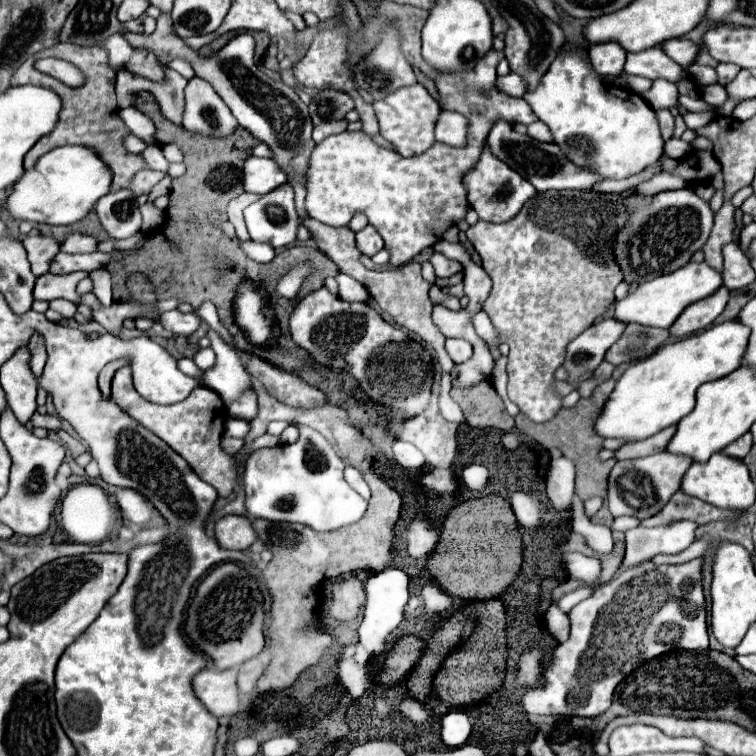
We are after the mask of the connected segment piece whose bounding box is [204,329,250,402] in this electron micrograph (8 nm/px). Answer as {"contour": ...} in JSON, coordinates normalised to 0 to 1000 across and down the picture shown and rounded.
{"contour":[[[276,437],[275,447],[286,468],[286,484],[270,492],[270,511],[288,519],[296,526],[296,532],[312,529],[320,513],[331,511],[328,495],[320,487],[315,468],[302,455],[296,455],[283,437]]]}

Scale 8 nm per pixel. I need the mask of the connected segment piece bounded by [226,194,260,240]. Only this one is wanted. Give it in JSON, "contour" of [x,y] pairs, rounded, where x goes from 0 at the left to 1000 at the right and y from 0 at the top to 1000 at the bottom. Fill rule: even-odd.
{"contour":[[[320,257],[315,262],[310,262],[302,275],[299,275],[299,283],[302,283],[302,291],[310,296],[312,302],[312,310],[320,315],[320,317],[328,317],[328,307],[325,307],[325,296],[323,296],[323,288],[320,288],[320,278],[333,270],[339,262],[344,259],[333,259],[333,257]]]}

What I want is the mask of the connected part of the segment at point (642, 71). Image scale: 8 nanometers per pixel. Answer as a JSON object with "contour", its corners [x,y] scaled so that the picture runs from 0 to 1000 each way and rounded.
{"contour":[[[862,61],[849,69],[831,71],[828,85],[825,85],[825,95],[836,98],[836,101],[849,101],[857,106],[878,103],[889,111],[913,108],[910,98],[889,77],[881,74],[876,61]]]}

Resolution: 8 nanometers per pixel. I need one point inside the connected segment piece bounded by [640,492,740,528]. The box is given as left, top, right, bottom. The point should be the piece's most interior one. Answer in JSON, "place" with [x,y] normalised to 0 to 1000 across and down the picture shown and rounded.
{"place":[901,671]}

